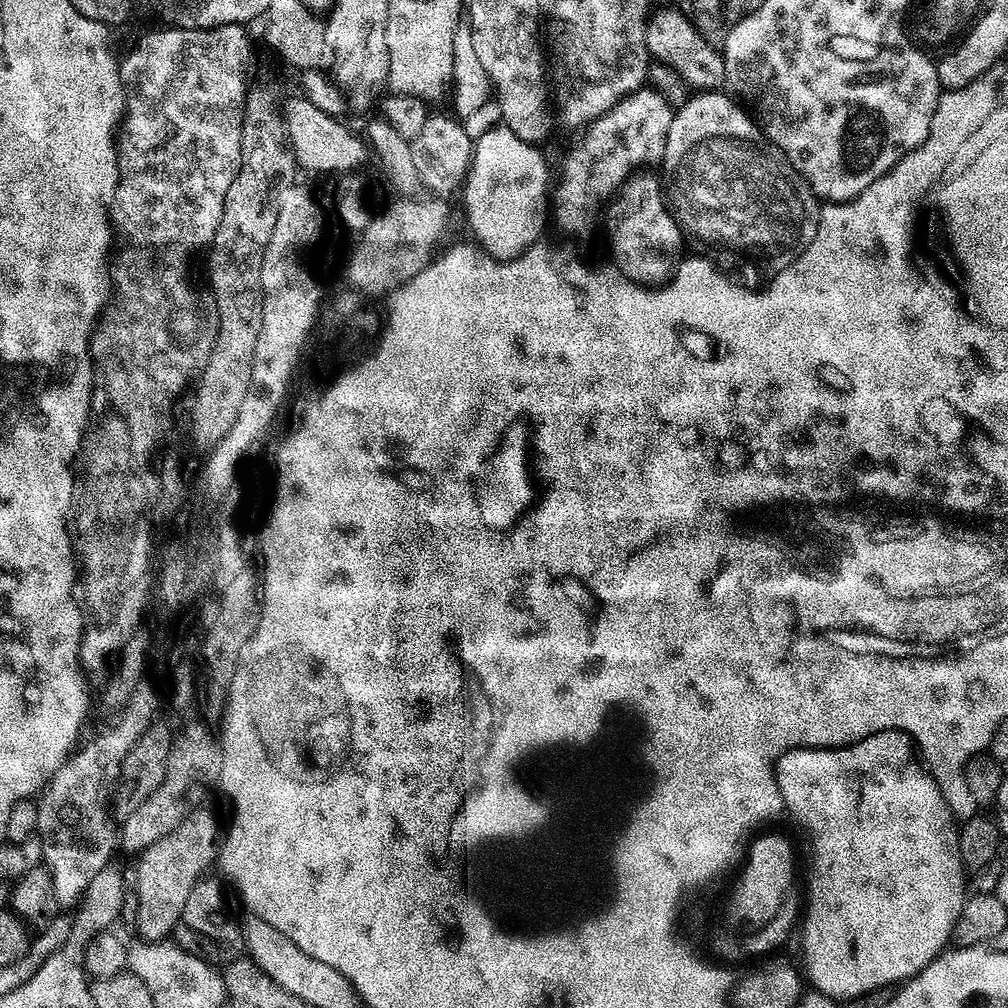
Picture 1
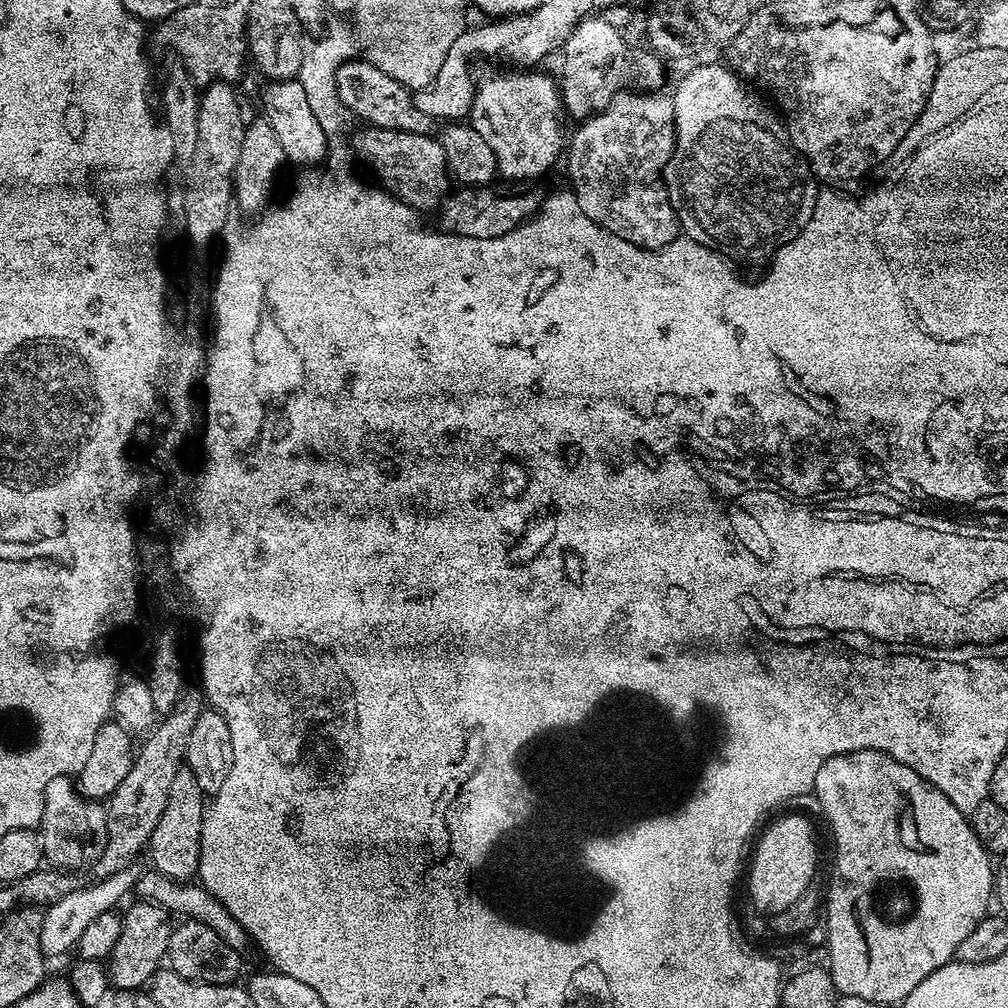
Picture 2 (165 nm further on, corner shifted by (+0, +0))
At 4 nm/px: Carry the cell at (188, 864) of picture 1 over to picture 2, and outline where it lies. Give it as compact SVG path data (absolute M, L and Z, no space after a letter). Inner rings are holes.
M135 902L123 913L122 934L118 934L118 946L114 946L107 965L111 983L120 990L140 990L160 971L168 954L168 943L174 927L170 913L161 904Z

